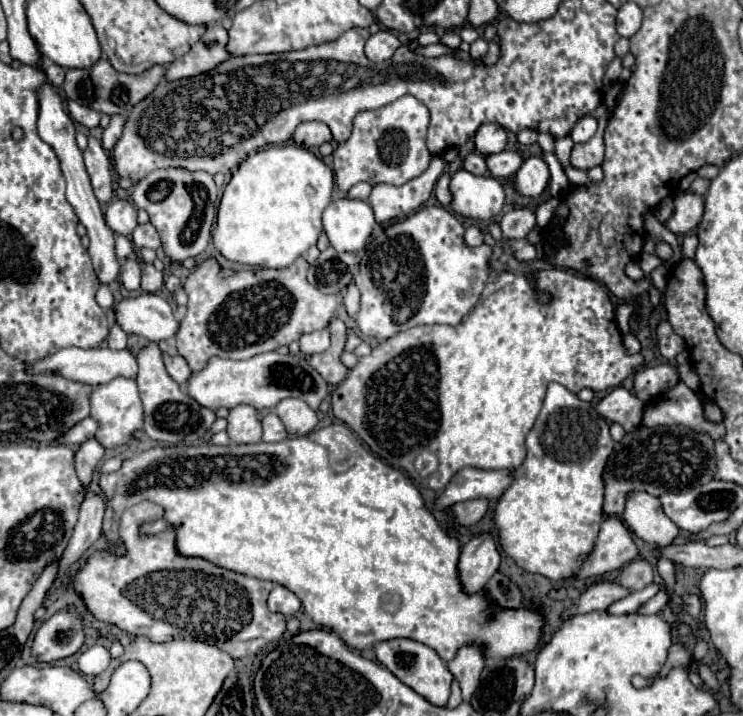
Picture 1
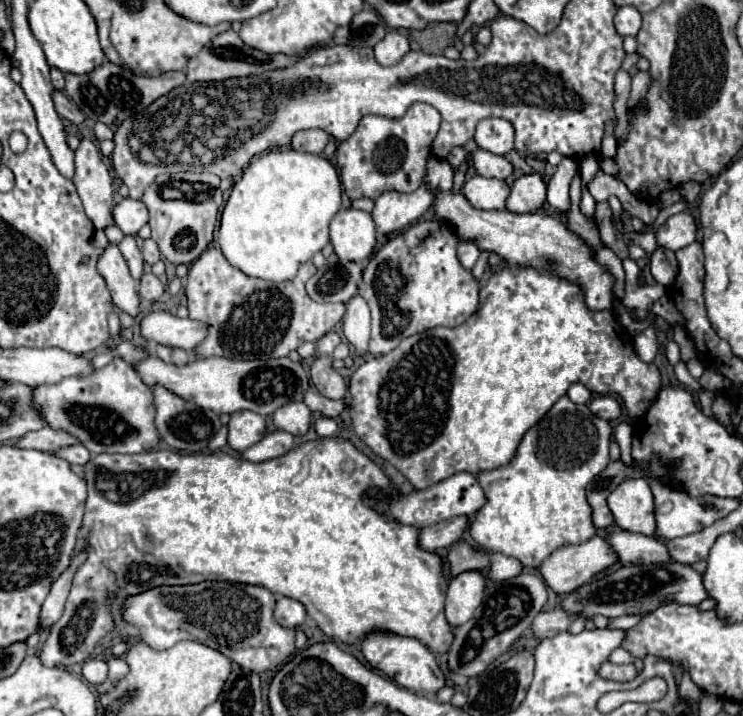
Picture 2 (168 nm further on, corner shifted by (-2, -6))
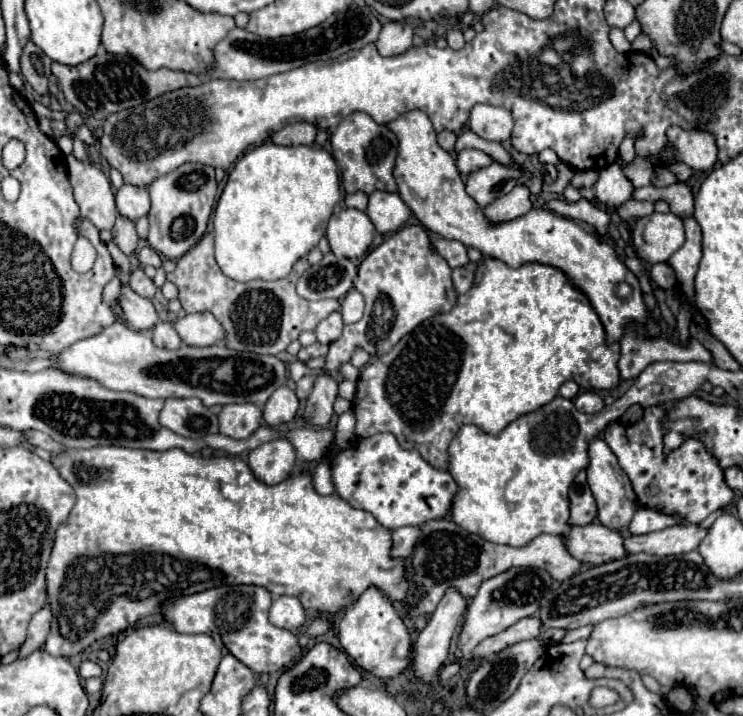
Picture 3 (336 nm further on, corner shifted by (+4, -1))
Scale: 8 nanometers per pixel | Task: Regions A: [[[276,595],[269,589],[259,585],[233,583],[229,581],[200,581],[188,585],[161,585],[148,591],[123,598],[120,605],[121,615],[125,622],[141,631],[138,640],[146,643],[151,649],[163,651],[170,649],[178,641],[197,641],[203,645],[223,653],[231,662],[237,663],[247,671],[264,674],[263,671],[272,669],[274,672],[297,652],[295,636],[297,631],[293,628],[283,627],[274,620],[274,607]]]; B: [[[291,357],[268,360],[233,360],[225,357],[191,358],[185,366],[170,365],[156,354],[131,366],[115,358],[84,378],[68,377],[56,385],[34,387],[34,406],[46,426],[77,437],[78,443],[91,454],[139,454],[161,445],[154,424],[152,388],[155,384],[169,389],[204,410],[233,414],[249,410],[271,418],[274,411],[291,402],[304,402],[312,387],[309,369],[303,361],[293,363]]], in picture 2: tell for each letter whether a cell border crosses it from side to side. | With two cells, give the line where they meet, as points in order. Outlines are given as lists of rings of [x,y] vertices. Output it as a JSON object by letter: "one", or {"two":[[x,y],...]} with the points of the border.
{"A":"one","B":{"two":[[134,366],[136,373],[151,388]]}}

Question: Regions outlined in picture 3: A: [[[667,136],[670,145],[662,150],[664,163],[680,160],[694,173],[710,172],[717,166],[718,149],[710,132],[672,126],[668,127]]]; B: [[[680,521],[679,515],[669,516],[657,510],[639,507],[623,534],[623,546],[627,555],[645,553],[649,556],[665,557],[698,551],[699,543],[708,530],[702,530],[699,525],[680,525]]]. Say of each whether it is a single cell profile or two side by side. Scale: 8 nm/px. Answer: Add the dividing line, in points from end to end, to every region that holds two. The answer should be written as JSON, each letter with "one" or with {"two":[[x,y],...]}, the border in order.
{"A":"one","B":{"two":[[679,525],[670,525],[644,534],[626,532]]}}

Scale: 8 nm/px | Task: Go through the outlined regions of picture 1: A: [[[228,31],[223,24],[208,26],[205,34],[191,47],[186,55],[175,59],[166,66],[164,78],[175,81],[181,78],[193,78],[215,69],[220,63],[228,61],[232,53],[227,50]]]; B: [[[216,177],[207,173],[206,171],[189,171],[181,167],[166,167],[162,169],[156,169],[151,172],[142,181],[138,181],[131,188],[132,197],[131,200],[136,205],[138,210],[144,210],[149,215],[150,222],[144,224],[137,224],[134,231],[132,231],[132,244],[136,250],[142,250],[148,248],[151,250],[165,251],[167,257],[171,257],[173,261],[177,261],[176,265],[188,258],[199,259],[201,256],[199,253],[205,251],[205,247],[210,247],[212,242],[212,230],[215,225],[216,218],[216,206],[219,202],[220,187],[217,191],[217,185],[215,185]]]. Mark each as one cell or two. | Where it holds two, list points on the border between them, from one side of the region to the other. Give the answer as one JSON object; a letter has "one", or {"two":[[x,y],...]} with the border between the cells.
{"A":"one","B":{"two":[[150,222],[158,235],[161,250]]}}

